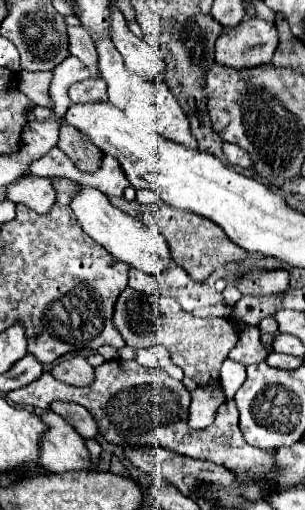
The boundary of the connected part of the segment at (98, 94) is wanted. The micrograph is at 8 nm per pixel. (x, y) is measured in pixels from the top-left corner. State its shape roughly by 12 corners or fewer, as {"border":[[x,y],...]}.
{"border":[[102,77],[84,79],[70,89],[72,103],[106,101]]}

